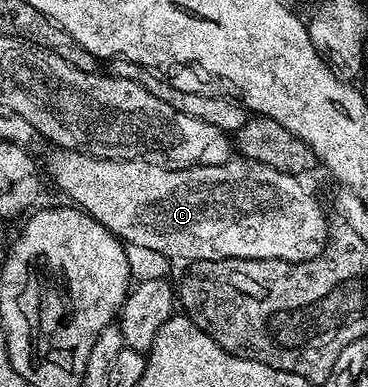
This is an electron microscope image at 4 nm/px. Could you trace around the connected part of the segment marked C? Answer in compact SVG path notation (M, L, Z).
M60 148L50 149L49 154L49 174L53 177L53 182L66 194L68 201L76 206L78 210L85 211L86 214L103 224L122 243L130 247L138 246L141 250L154 250L157 254L162 254L165 258L182 258L182 263L198 262L199 260L227 260L228 258L274 258L284 262L310 262L315 256L322 254L329 241L331 225L325 219L325 214L321 211L321 206L317 203L317 198L309 194L309 190L304 186L300 177L293 177L283 171L277 171L265 163L242 160L240 157L230 157L229 161L219 166L189 166L181 169L168 169L163 166L156 166L154 163L141 162L135 159L101 159L93 155L81 154L79 151L65 150Z

